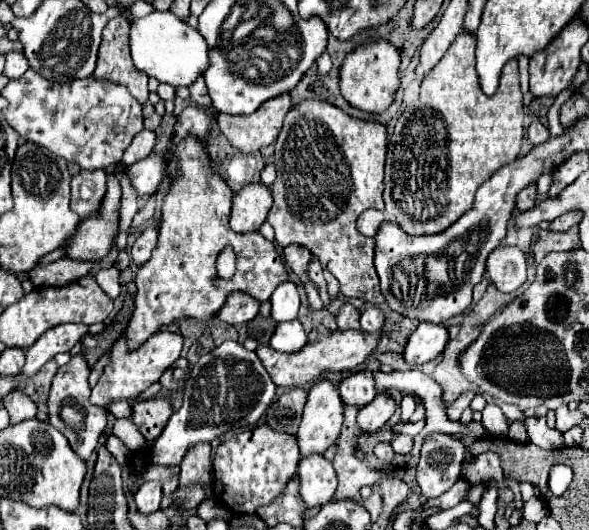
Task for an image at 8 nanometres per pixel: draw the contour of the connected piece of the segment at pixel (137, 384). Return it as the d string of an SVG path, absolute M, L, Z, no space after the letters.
M171 331L155 333L137 351L129 351L129 353L127 353L127 343L125 341L117 341L113 345L113 349L111 349L113 361L105 367L101 379L93 387L91 403L95 407L107 409L109 403L115 401L115 399L125 399L125 401L137 399L149 385L157 383L161 379L161 375L179 359L181 349L183 349L183 337L179 333L171 333Z

